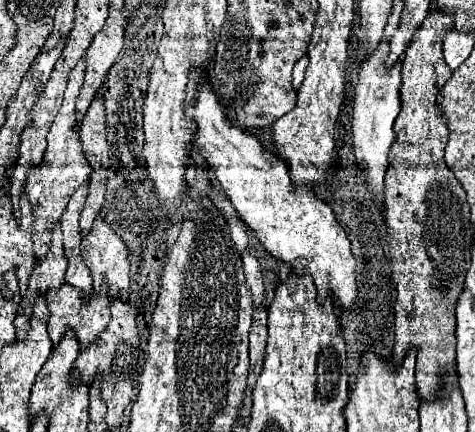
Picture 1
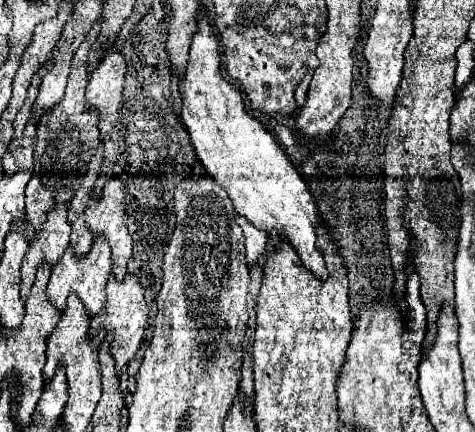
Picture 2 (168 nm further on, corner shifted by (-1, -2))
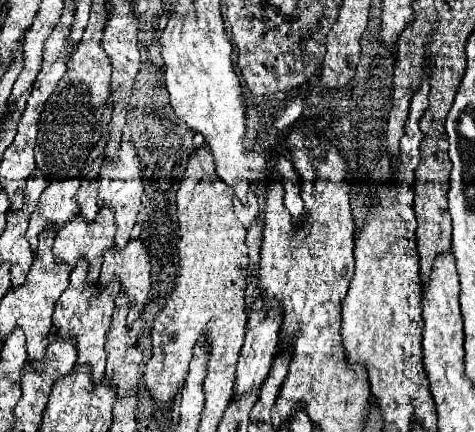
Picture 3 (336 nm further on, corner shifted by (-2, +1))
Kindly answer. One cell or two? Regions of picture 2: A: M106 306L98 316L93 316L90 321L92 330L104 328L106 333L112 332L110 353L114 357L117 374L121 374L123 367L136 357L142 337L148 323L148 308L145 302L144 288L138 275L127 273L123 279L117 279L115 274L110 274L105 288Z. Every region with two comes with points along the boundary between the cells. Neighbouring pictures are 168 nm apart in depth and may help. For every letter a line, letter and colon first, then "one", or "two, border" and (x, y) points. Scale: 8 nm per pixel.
A: one

